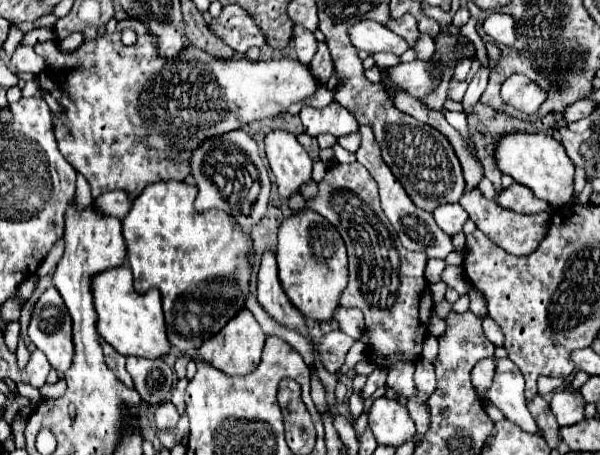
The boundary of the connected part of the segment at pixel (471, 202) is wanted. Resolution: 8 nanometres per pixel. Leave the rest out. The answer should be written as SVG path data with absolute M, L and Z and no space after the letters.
M472 189L472 193L464 193L460 197L460 205L466 209L466 213L470 215L470 219L476 223L476 227L486 233L496 245L500 245L504 251L512 253L512 255L528 255L532 253L540 239L544 237L546 229L548 229L548 213L538 213L538 215L518 215L512 213L510 209L502 209L496 201L488 201L480 189Z

